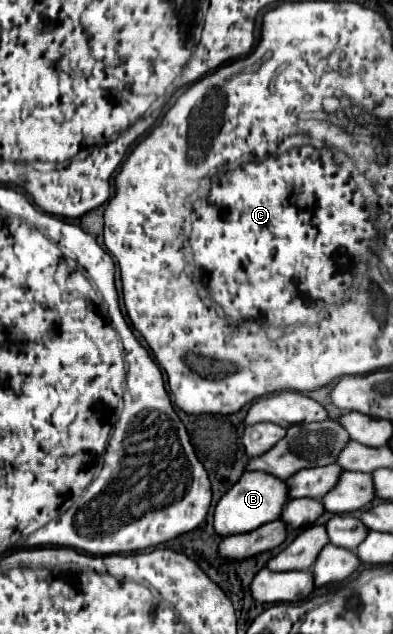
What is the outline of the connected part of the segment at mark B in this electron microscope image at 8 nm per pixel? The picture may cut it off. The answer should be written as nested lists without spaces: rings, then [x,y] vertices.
[[[245,472],[241,480],[219,500],[215,508],[215,522],[213,522],[215,530],[221,536],[251,532],[261,524],[279,520],[281,508],[285,508],[287,502],[289,502],[289,490],[281,478],[269,476],[265,472]]]

